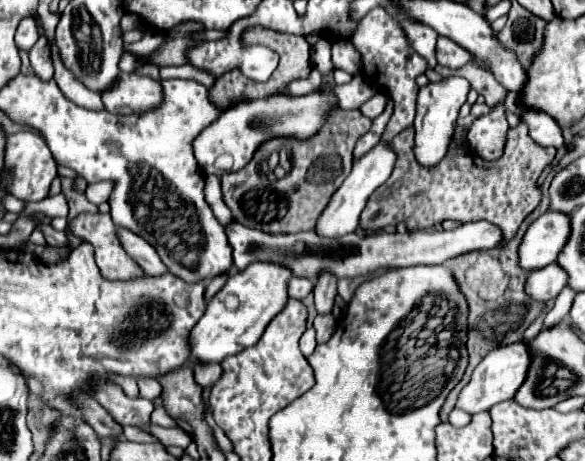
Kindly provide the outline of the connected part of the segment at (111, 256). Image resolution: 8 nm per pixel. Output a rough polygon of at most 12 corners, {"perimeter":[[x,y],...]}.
{"perimeter":[[82,212],[68,230],[94,246],[108,280],[142,268],[122,248],[110,214]]}

